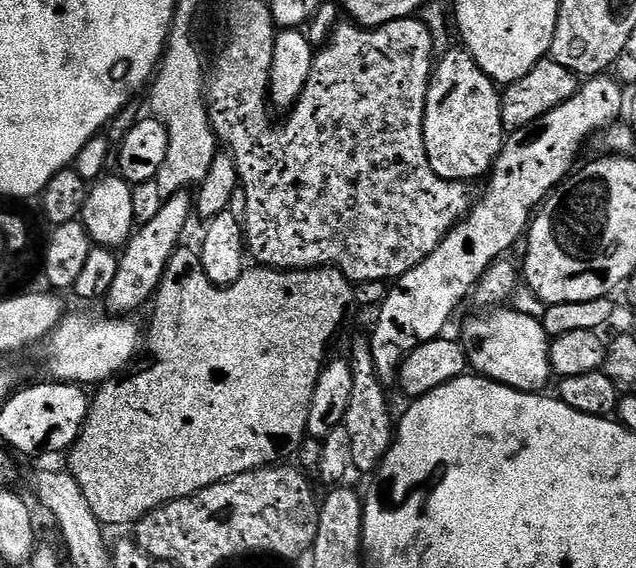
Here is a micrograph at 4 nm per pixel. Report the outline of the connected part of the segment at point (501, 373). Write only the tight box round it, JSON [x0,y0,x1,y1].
[460,309,552,392]

